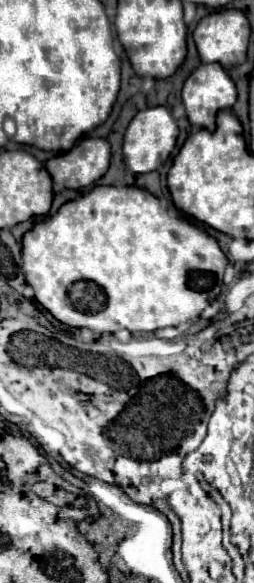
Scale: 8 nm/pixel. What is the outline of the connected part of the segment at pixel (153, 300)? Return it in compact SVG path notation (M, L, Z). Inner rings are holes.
M94 187L80 199L64 203L56 215L36 221L34 229L22 239L20 266L28 285L32 285L36 293L36 301L64 325L88 327L96 333L114 333L120 329L128 329L130 333L152 333L160 327L194 323L220 295L228 261L214 237L194 227L181 215L162 208L165 206L162 207L159 198L140 187ZM82 279L94 281L106 293L106 305L96 309L96 315L86 313L88 321L84 321L84 313L74 309L68 297L68 287Z

